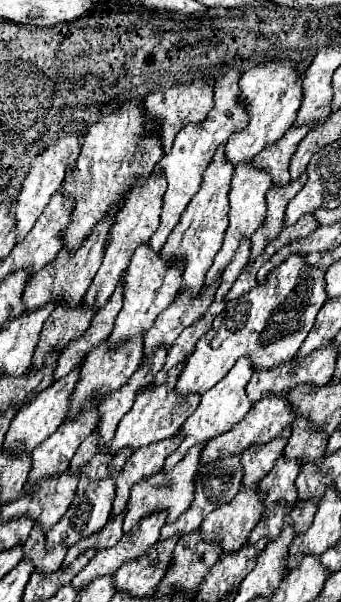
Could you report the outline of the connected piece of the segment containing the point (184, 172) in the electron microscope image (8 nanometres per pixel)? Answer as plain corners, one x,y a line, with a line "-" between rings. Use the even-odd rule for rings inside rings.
230,69
222,79
216,81
216,85
214,85
214,107
208,113
206,121
200,123
200,125
182,127
180,135
176,135
176,139
174,139
172,151
168,155
164,155
158,161
158,165
154,167
156,175
164,175
166,181
168,181
168,189
164,193
164,203
162,203
160,227
158,227
158,231
152,235
152,239
148,243
154,253
158,253
164,247
168,235
172,233
176,223
180,221
180,215
184,213
186,205
190,203
190,199
200,189
204,169
208,167
212,155
216,155
216,149
220,145
224,145
230,139
232,133
242,131
244,125
248,123
248,115
246,115
244,107
238,103
238,79
240,79
240,73
236,69

